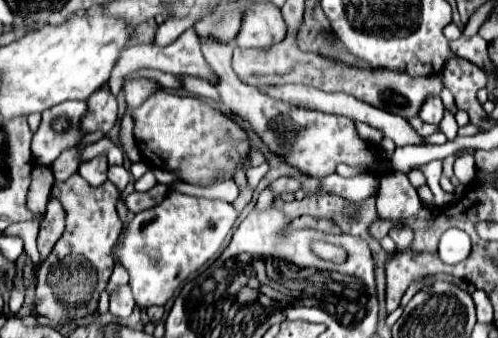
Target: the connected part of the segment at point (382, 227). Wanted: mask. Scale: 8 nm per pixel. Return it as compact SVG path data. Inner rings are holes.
M381 218L381 220L377 220L377 222L371 226L371 234L373 234L377 240L381 240L381 238L385 238L385 236L389 234L391 228L395 228L395 222Z

